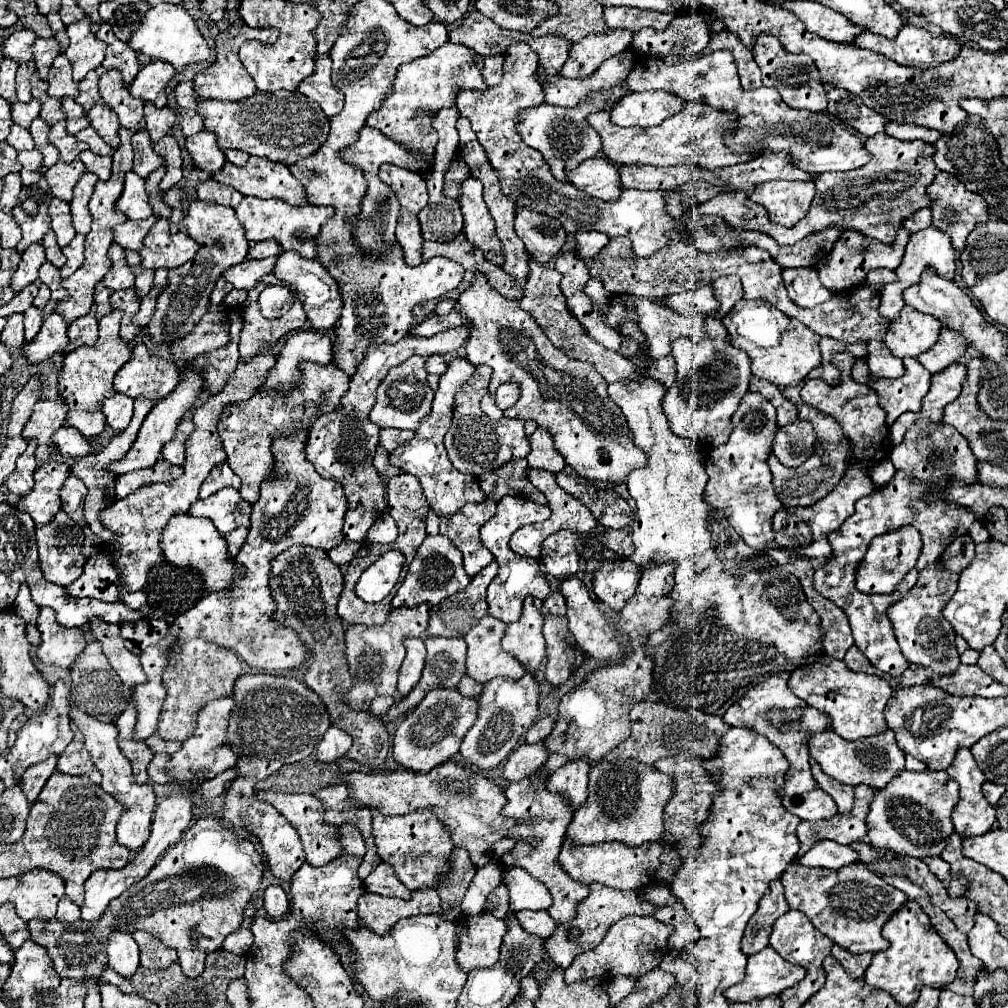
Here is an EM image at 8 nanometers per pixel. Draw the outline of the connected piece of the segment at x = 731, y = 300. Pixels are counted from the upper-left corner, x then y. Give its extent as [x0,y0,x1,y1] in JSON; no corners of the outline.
[712,274,744,318]

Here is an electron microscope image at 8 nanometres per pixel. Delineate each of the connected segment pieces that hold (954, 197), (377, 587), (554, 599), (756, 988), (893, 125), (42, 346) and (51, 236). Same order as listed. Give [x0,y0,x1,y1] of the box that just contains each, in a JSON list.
[[926,172,988,252],[356,550,404,602],[544,592,566,616],[726,948,806,1002],[886,122,942,142],[24,312,68,364],[42,230,66,268]]

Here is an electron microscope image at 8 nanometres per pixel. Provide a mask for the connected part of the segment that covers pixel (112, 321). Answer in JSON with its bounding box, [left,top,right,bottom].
[60,310,132,438]

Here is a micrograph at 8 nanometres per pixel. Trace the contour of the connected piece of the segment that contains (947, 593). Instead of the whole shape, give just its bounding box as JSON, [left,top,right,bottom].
[888,562,960,676]

